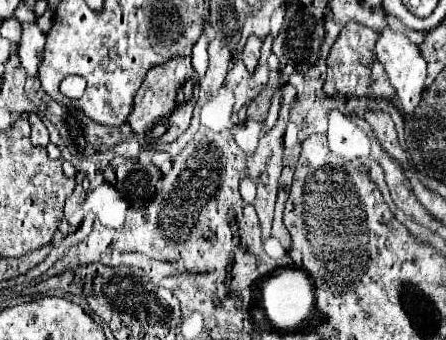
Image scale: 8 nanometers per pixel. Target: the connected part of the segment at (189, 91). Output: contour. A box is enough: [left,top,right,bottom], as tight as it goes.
[128,57,200,149]

